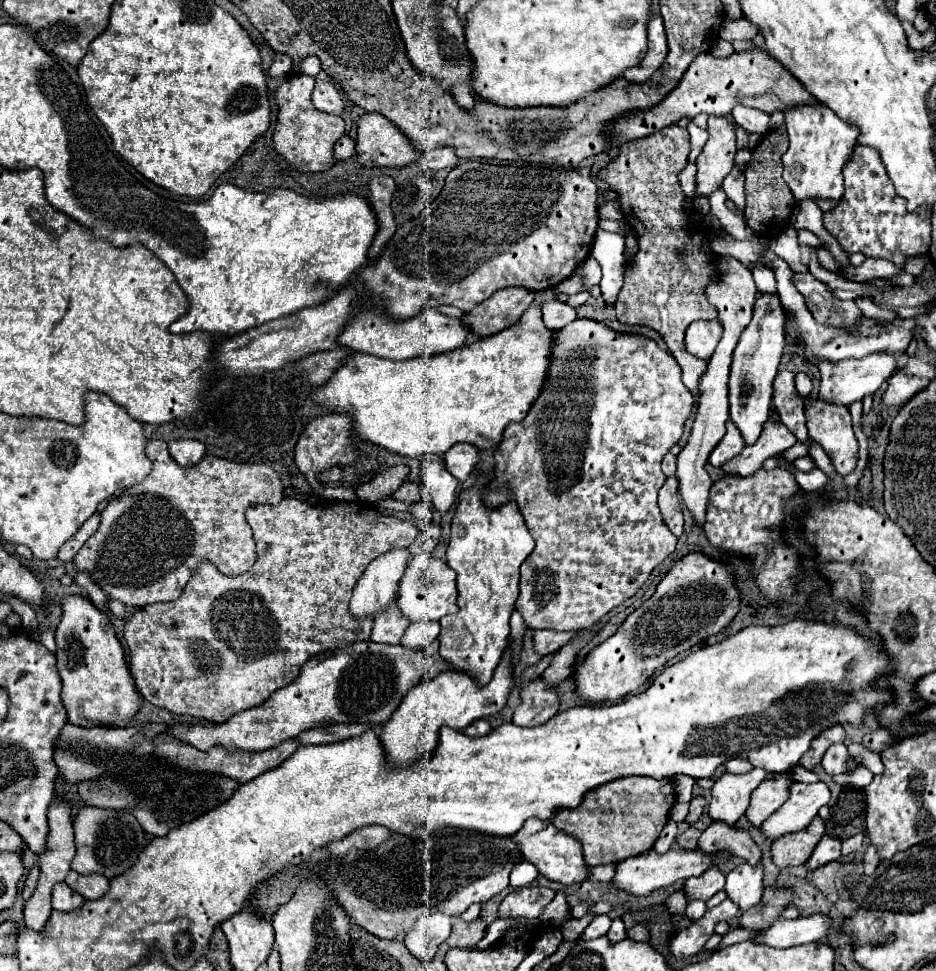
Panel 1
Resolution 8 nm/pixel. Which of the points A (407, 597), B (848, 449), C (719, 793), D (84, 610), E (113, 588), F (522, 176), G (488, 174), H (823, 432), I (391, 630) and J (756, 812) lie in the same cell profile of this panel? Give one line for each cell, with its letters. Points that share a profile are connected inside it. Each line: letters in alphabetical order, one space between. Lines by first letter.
A
B H
C
D
E
F G
I
J

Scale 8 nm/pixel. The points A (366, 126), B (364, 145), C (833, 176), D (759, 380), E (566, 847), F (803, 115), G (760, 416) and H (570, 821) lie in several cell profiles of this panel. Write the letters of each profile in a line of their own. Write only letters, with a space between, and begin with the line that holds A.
A B
C F
D G
E
H

